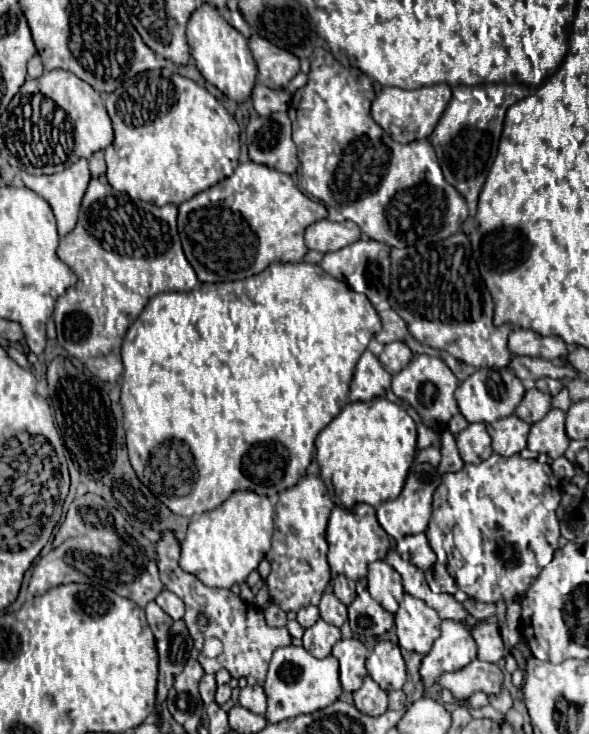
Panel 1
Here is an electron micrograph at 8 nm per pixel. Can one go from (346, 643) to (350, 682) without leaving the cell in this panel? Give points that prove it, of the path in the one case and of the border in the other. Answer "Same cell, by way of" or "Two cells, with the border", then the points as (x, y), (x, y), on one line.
Same cell, by way of (346, 660), (346, 678)

